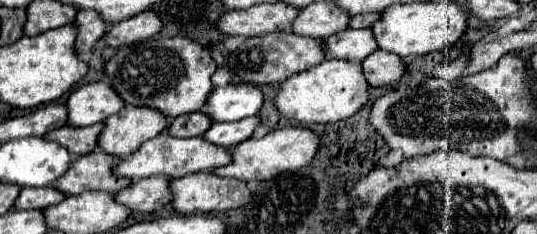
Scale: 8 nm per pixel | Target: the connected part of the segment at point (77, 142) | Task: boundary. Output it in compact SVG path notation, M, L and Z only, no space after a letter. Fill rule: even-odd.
M97 123L97 125L91 125L91 127L65 125L65 127L49 131L49 135L45 135L45 137L65 145L73 155L77 155L77 153L87 155L87 153L97 149L97 139L99 139L103 127L105 127L103 123ZM93 135L95 135L95 147L93 147Z

